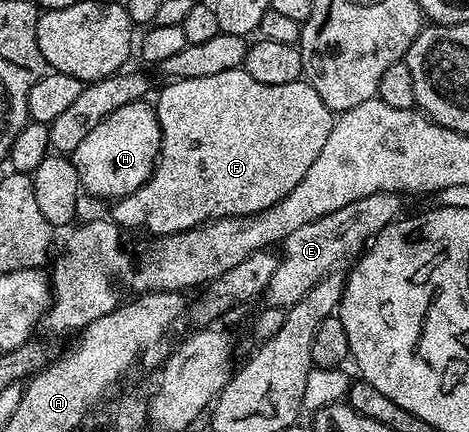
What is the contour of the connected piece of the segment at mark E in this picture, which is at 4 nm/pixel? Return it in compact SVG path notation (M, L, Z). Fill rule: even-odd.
M392 191L372 193L352 205L344 205L344 209L336 209L336 213L328 213L316 221L308 221L300 225L281 244L280 258L276 271L264 292L264 303L268 307L291 307L323 279L329 271L339 266L341 259L353 260L362 254L364 248L374 236L379 235L386 226L399 218L403 196Z

